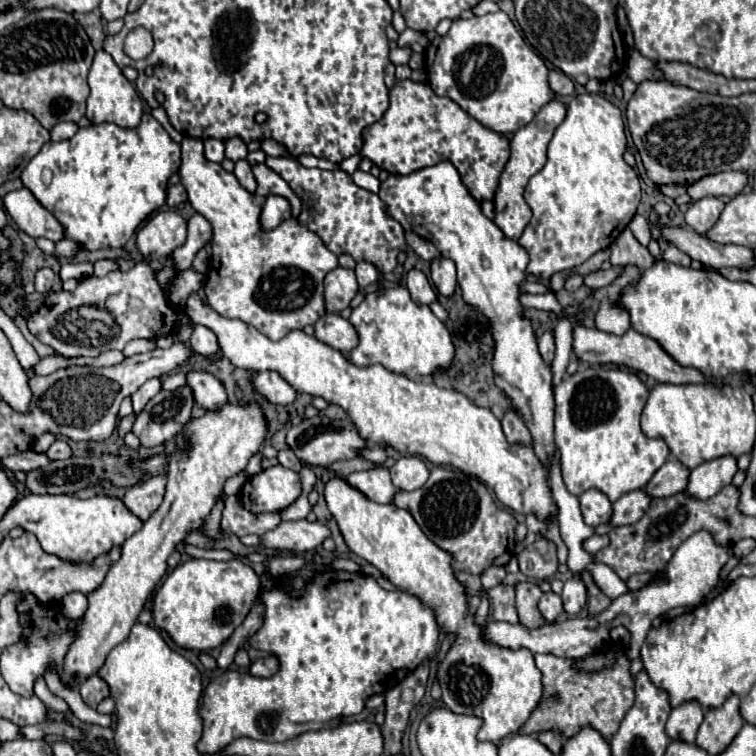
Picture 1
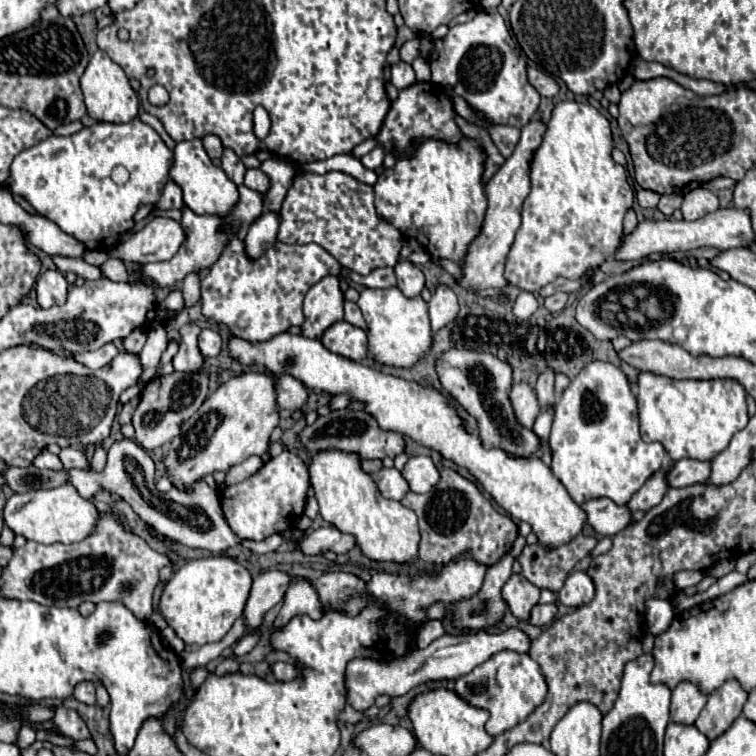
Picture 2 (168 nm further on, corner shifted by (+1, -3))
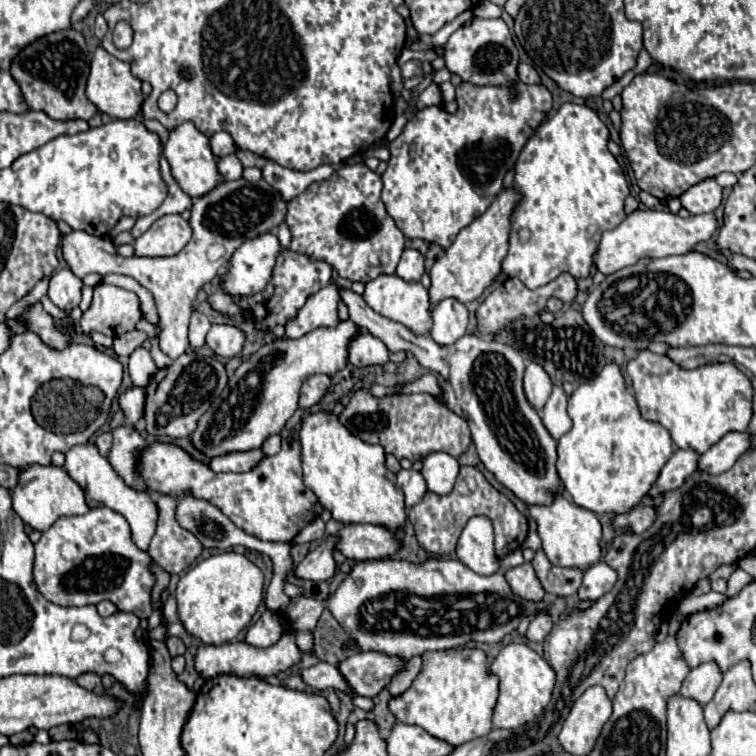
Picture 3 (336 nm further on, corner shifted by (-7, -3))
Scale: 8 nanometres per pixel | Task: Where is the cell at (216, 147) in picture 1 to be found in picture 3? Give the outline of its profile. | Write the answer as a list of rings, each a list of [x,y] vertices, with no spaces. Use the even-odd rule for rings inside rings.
[[[216,132],[216,134],[212,134],[210,136],[210,148],[212,148],[212,152],[218,158],[236,152],[236,144],[234,144],[234,140],[232,140],[232,136],[228,132]]]

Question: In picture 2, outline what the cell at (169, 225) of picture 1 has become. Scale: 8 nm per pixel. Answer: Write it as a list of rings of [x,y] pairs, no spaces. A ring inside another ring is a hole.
[[[154,216],[140,232],[126,236],[112,250],[108,250],[108,258],[118,258],[122,262],[160,262],[170,260],[184,242],[182,226],[164,216]]]

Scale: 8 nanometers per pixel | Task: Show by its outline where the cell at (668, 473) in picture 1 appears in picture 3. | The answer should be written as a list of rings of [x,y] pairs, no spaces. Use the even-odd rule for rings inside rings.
[[[728,432],[698,460],[698,470],[708,474],[724,474],[748,450],[750,438],[746,432]]]

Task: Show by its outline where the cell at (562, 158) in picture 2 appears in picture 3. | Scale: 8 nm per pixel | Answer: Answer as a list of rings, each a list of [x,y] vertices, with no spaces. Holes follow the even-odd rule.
[[[566,102],[526,142],[516,162],[514,188],[522,192],[522,202],[514,210],[510,248],[506,260],[502,262],[506,276],[518,278],[530,290],[546,286],[564,272],[570,272],[574,278],[590,276],[594,254],[598,252],[598,238],[602,238],[606,230],[614,230],[614,226],[618,226],[618,222],[626,218],[624,200],[630,194],[622,166],[608,150],[608,140],[610,132],[594,110],[584,104]],[[522,228],[530,232],[530,238],[526,242],[520,242]]]

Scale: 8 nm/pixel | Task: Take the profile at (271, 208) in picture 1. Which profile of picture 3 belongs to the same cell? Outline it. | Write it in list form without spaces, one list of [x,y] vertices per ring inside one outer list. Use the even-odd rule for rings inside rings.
[[[272,232],[246,240],[230,260],[228,272],[222,280],[224,292],[230,296],[262,292],[272,276],[278,252],[280,242]]]

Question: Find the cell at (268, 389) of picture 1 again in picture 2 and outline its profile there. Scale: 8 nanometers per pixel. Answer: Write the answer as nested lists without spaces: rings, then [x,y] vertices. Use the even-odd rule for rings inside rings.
[[[290,374],[278,378],[278,406],[286,410],[298,410],[308,400],[308,388]]]

